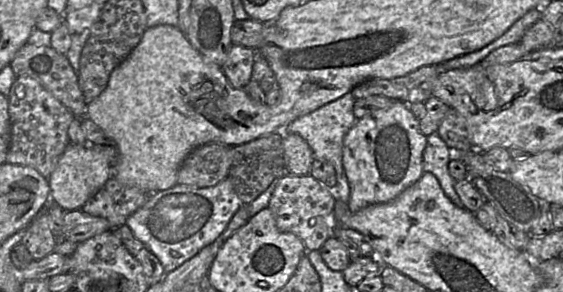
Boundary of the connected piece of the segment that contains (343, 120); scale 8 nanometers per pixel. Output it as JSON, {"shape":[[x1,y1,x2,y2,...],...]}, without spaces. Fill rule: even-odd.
{"shape":[[349,92,346,95,329,102,308,114,298,117,279,128,279,134,281,136,290,133,300,135,311,147,314,158,324,159,333,166,338,182,340,182,342,176,345,174,342,162,343,140,346,133,356,121,353,114,355,100,356,99]]}

